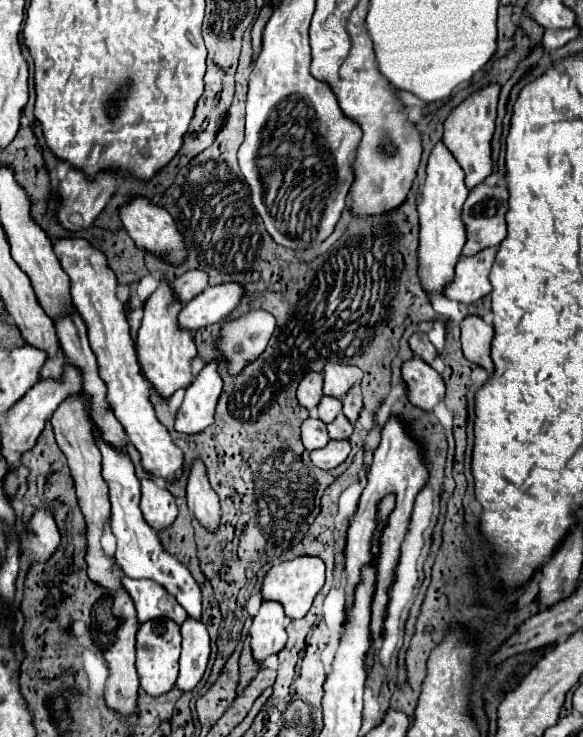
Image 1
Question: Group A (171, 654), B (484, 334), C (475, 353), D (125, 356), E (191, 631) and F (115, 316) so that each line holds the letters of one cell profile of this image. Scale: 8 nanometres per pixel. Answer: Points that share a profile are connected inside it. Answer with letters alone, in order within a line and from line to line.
A
B C
D F
E

